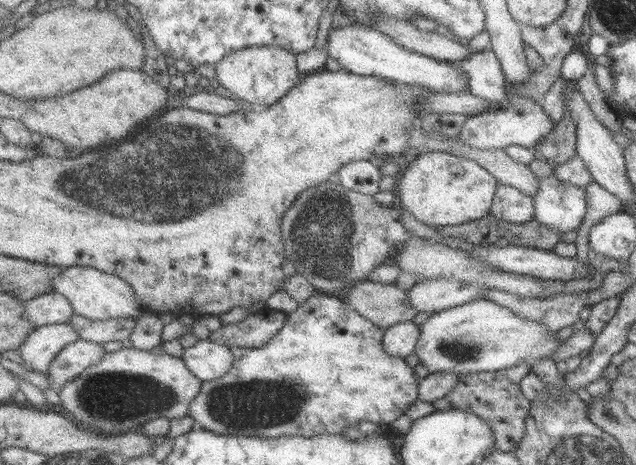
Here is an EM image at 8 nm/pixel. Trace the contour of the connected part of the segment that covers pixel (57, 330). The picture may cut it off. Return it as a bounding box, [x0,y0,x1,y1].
[17,323,79,374]

